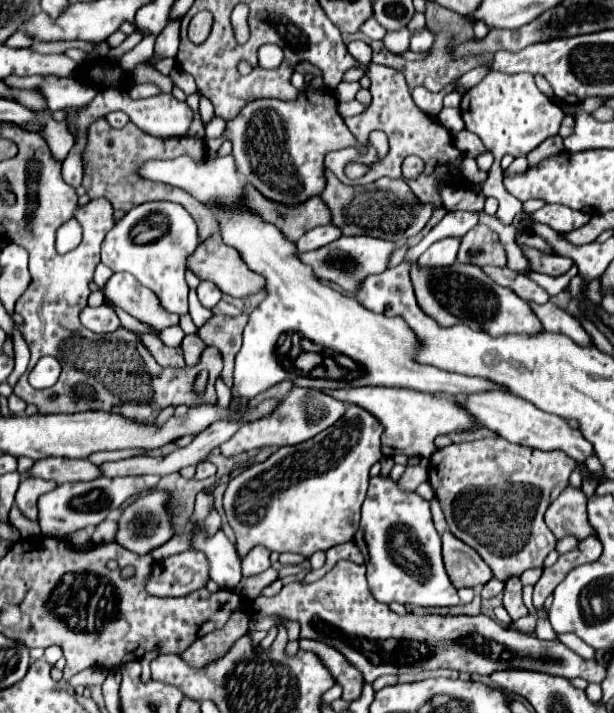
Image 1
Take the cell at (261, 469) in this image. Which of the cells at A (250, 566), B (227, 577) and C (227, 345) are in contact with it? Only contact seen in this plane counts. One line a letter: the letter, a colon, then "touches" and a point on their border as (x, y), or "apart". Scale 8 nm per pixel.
A: touches (256, 546)
B: touches (237, 551)
C: apart

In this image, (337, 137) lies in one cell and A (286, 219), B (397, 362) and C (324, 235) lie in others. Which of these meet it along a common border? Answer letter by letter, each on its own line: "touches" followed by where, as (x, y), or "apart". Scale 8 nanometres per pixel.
A: touches (275, 201)
B: touches (236, 169)
C: apart

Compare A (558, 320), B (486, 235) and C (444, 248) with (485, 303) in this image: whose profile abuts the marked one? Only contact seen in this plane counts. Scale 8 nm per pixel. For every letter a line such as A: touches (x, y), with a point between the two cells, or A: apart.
A: touches (536, 316)
B: touches (469, 263)
C: touches (434, 266)

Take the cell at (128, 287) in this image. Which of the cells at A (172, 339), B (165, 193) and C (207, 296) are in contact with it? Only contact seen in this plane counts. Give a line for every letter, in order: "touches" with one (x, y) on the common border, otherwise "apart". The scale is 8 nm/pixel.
A: touches (167, 327)
B: apart
C: apart

